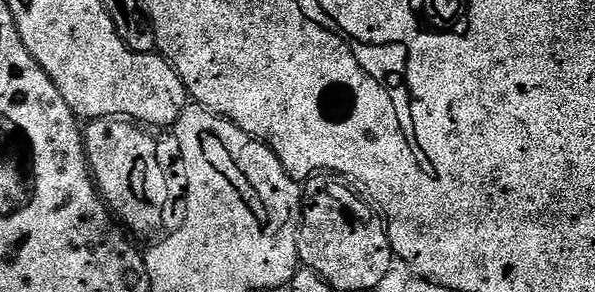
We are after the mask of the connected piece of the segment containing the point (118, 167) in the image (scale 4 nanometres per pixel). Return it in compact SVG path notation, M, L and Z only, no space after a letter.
M124 118L91 120L84 129L83 143L90 163L91 174L108 208L117 220L135 236L156 232L164 221L164 209L170 199L170 187L166 173L158 157L153 135L147 128Z

